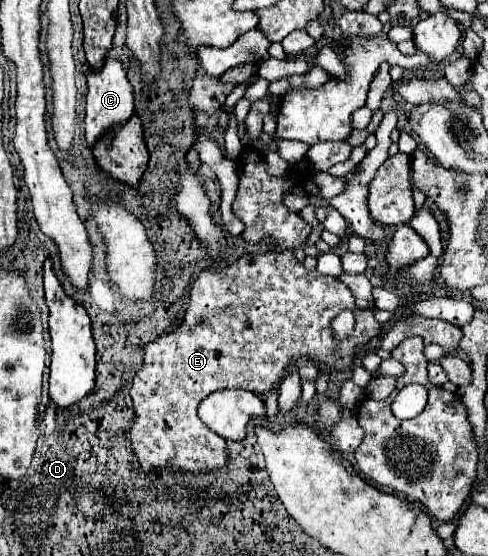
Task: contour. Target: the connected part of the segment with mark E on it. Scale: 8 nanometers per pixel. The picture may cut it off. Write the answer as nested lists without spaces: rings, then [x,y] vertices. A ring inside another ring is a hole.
[[[292,251],[242,255],[236,263],[226,265],[222,269],[204,269],[198,275],[198,287],[196,281],[192,285],[190,305],[184,323],[176,331],[166,333],[154,343],[146,345],[144,365],[136,373],[130,389],[134,411],[138,417],[130,429],[128,439],[146,473],[156,467],[176,467],[192,473],[204,469],[218,469],[226,465],[228,459],[226,441],[220,435],[212,433],[212,429],[208,429],[196,415],[196,409],[204,397],[224,387],[246,389],[256,395],[268,393],[276,389],[276,385],[286,375],[292,363],[298,363],[302,359],[312,359],[312,361],[322,361],[332,369],[344,369],[352,363],[354,349],[364,347],[374,337],[380,337],[382,349],[392,351],[396,345],[400,345],[406,337],[412,335],[422,337],[424,343],[436,343],[448,351],[454,351],[458,349],[458,343],[462,339],[462,329],[440,319],[428,319],[416,315],[396,321],[390,329],[382,333],[382,325],[374,319],[374,311],[354,307],[354,297],[344,283],[340,283],[336,277],[326,277],[318,271],[308,271],[302,263],[296,261]],[[344,309],[354,311],[356,325],[350,337],[338,341],[330,331],[330,323]]]

